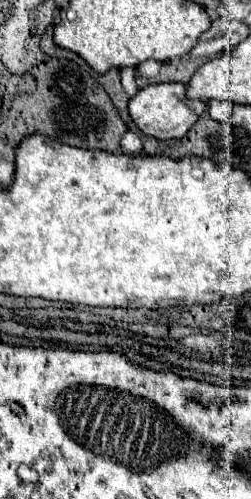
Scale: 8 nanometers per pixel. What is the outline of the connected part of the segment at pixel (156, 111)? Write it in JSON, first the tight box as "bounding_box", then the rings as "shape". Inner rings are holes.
{"bounding_box":[128,82,206,140],"shape":[[[172,82],[172,84],[150,84],[138,90],[138,94],[128,102],[128,110],[136,126],[146,136],[168,140],[168,138],[184,138],[192,128],[192,124],[204,114],[206,104],[200,100],[190,100],[186,96],[186,86],[180,82]]]}

